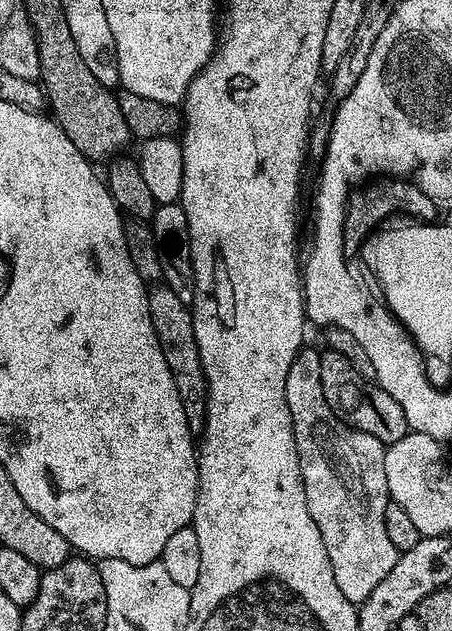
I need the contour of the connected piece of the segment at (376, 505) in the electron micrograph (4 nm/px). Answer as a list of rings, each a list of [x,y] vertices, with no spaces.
[[[309,349],[295,356],[289,379],[285,379],[285,403],[289,403],[293,439],[297,439],[305,503],[309,503],[309,515],[317,523],[317,531],[321,531],[325,551],[329,551],[333,579],[337,579],[345,599],[362,603],[366,597],[374,598],[377,583],[393,571],[400,554],[385,531],[385,507],[389,503],[386,448],[373,435],[346,425],[330,409],[322,390],[319,356]]]

